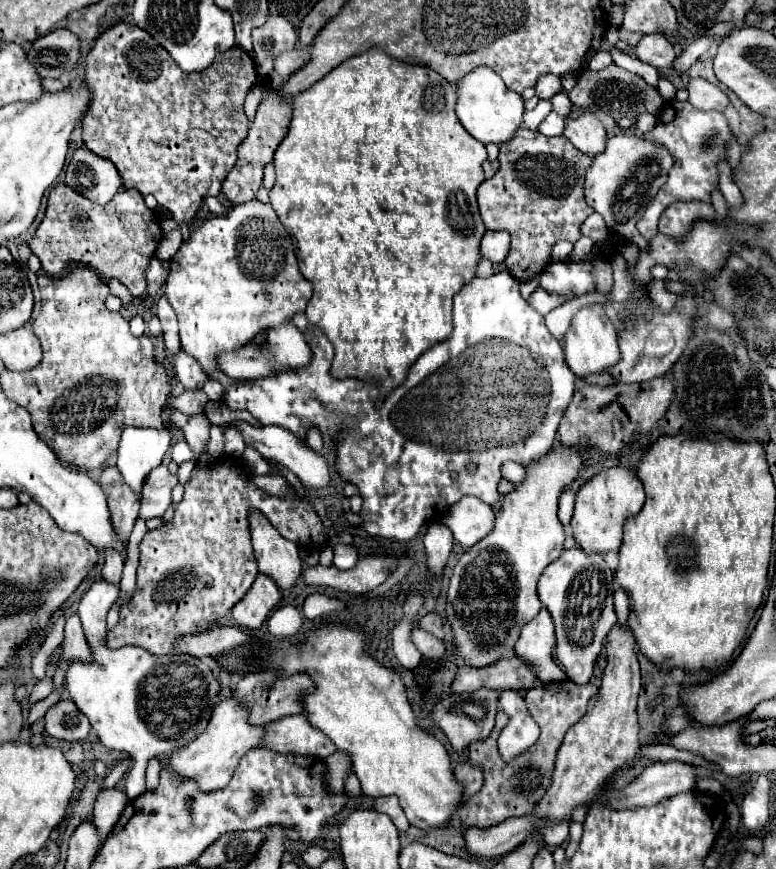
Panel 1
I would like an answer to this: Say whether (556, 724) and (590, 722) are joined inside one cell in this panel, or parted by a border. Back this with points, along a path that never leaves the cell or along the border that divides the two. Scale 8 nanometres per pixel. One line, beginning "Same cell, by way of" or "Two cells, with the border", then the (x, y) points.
Two cells, with the border (539, 802), (545, 796), (552, 783), (557, 753), (567, 731), (585, 715), (589, 701), (599, 692), (599, 688)

